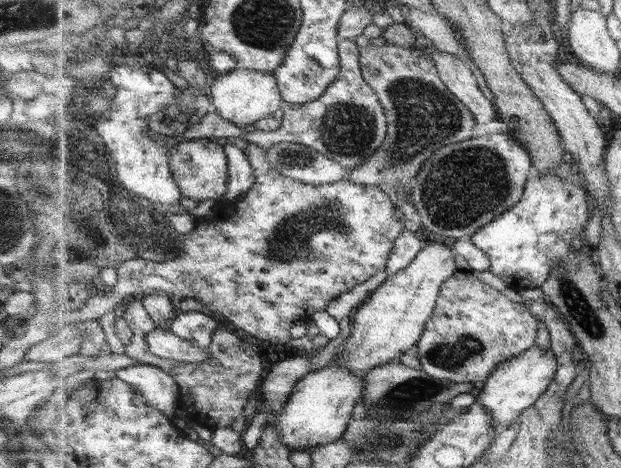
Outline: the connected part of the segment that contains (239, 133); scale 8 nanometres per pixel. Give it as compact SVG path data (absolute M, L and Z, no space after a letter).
M341 39L339 42L339 57L341 60L340 76L326 89L326 92L312 102L305 102L302 106L292 109L290 103L285 103L282 128L276 132L257 129L246 133L234 122L222 118L213 112L192 121L183 132L185 141L197 139L218 139L238 137L252 146L260 146L266 150L280 143L292 142L318 150L321 154L342 163L348 169L356 168L366 163L372 155L382 147L389 131L389 124L385 114L385 107L381 98L363 77L361 69L361 47L354 39Z

